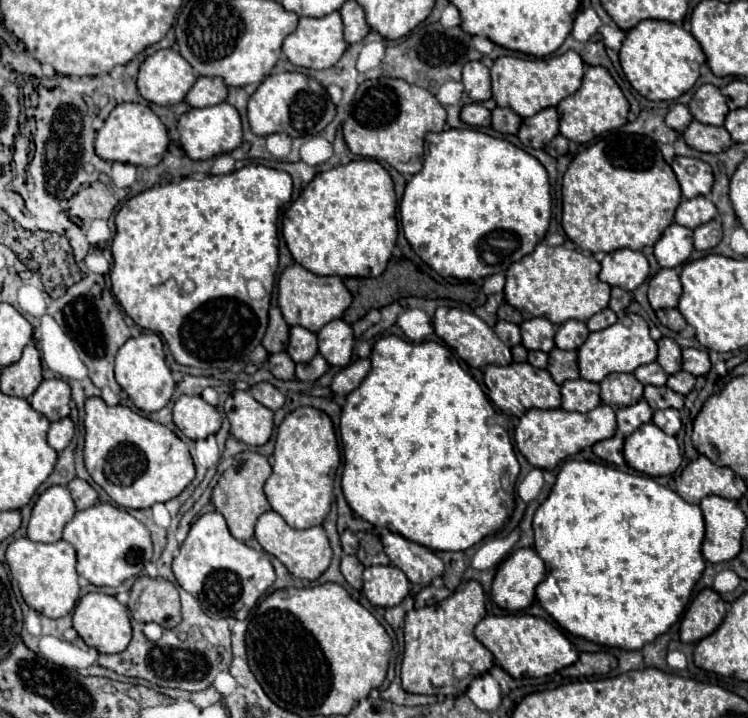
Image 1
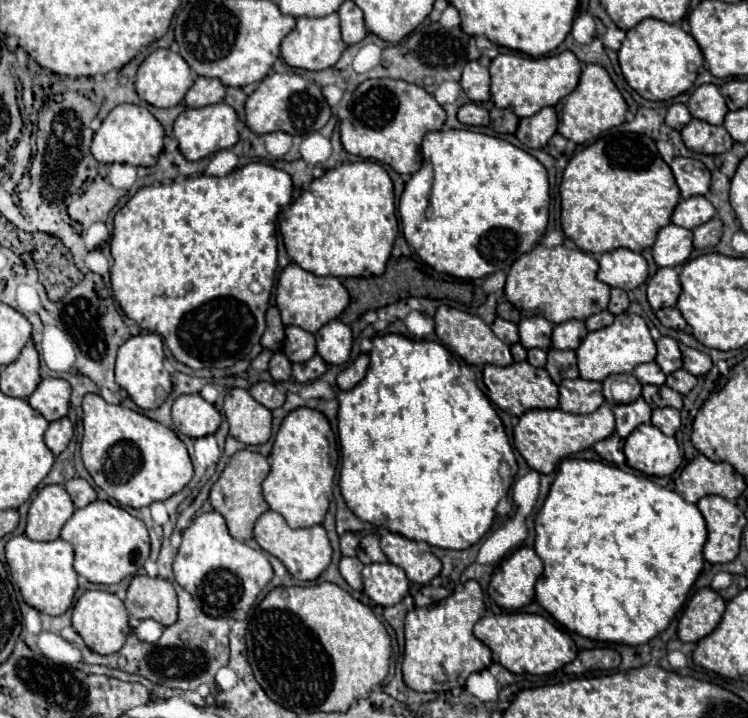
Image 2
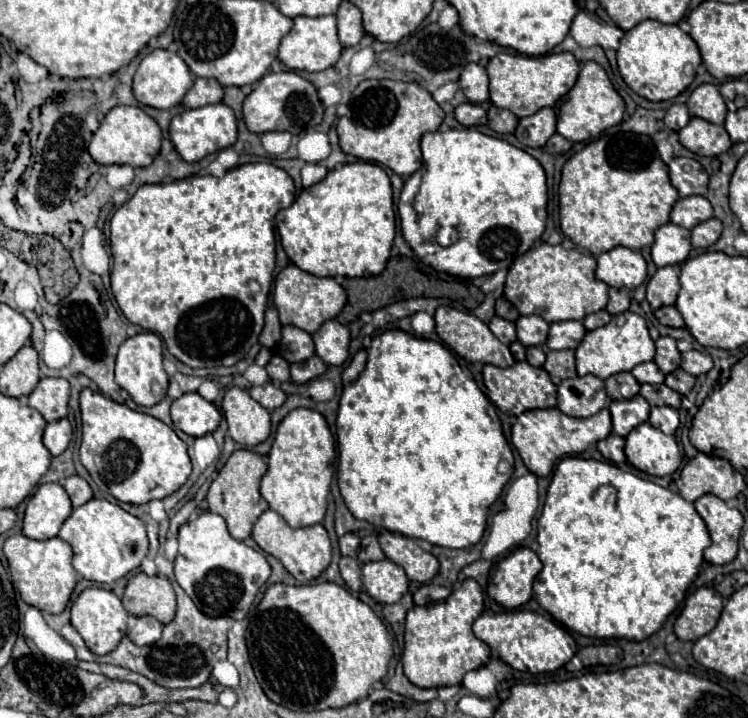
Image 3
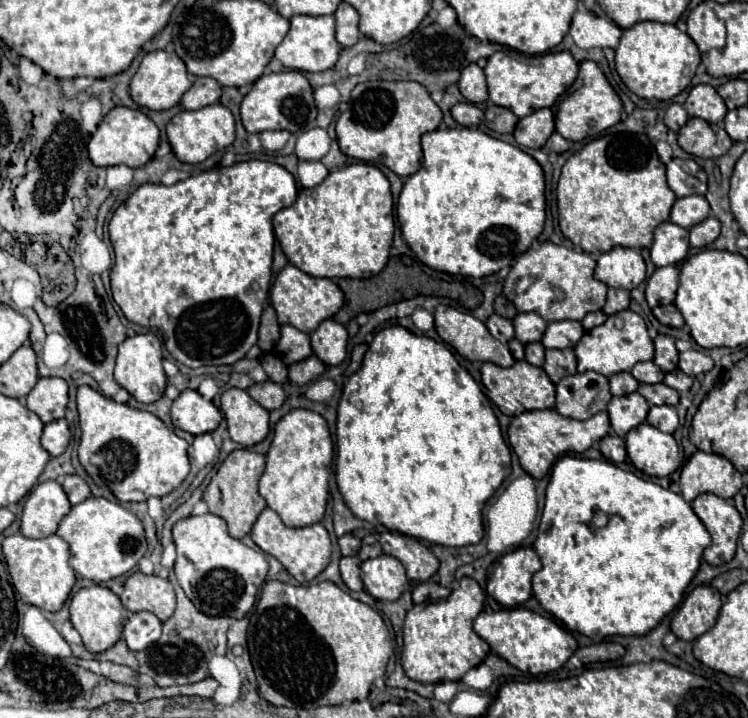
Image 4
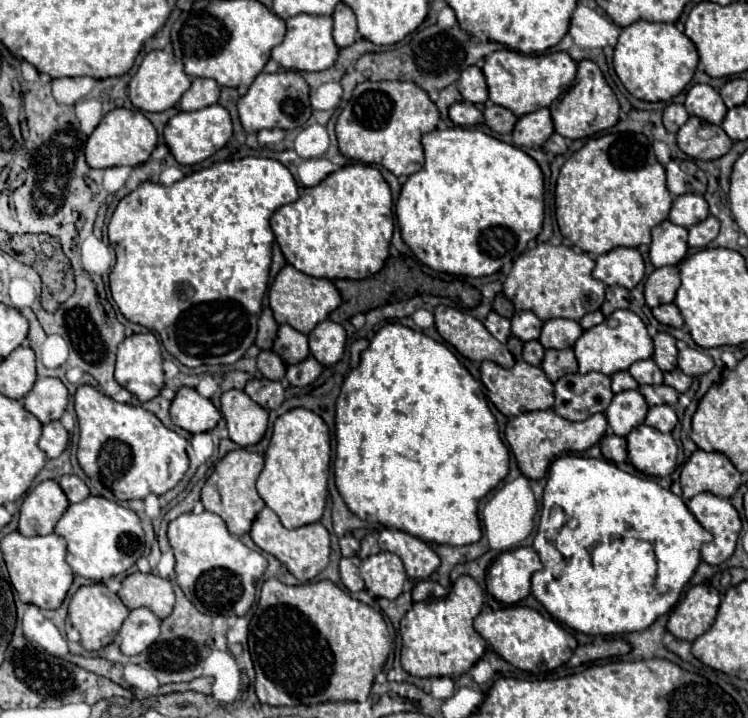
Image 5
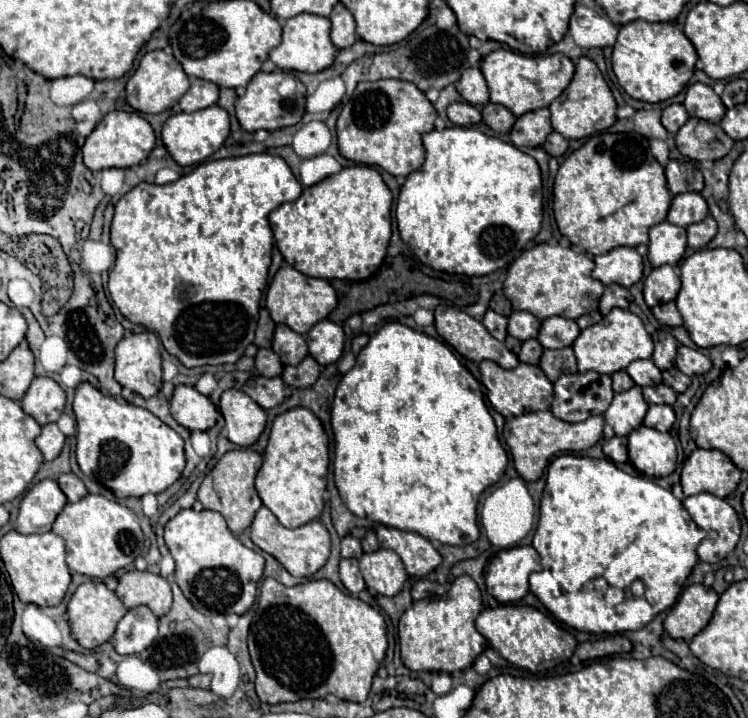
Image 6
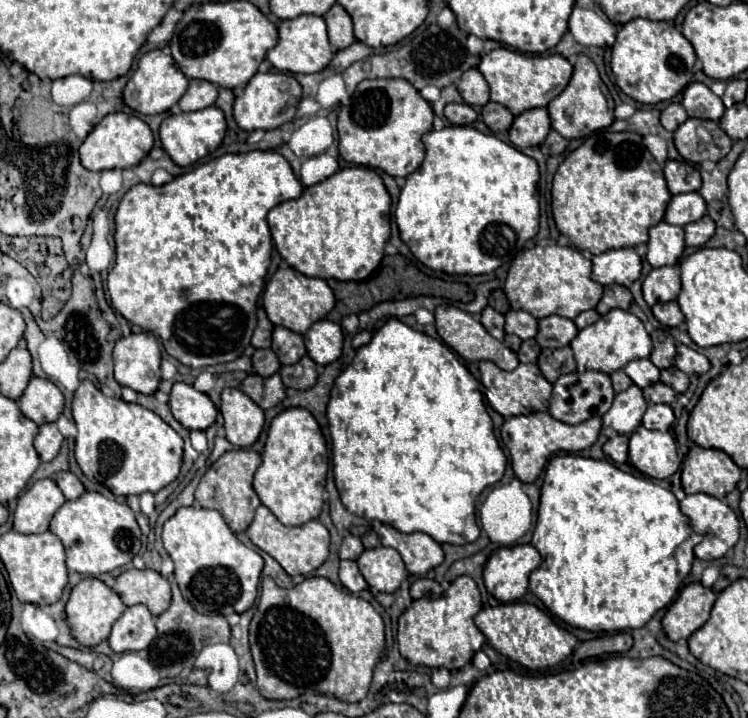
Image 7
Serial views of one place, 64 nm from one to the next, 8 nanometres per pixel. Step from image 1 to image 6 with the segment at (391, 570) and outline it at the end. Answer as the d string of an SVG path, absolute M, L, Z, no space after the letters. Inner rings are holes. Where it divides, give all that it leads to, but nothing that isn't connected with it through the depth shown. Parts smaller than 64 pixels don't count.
M376 550L366 552L360 558L360 572L372 594L394 596L402 590L402 584L408 580L404 564L394 550Z

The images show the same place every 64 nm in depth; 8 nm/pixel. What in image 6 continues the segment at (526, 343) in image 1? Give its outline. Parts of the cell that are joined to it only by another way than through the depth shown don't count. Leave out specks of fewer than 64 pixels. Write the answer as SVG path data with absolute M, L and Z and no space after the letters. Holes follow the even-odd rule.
M512 312L508 318L508 334L518 340L536 338L540 330L540 320L530 312Z

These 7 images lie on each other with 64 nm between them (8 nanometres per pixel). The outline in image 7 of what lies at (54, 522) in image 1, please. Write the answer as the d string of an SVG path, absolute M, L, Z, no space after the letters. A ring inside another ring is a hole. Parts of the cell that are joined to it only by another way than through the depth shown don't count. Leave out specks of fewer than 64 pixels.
M54 480L34 482L20 498L14 512L14 530L20 534L46 532L54 512L66 502Z

